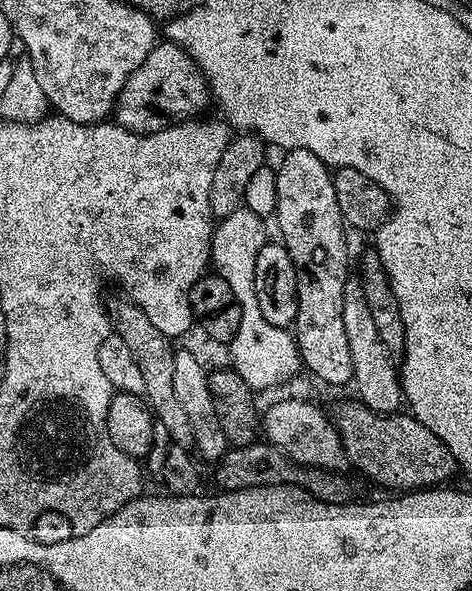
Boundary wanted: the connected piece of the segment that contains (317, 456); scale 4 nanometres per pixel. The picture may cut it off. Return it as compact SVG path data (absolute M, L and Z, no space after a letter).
M287 397L284 401L273 402L267 410L265 408L262 410L261 433L270 444L276 445L288 459L297 465L318 467L328 471L343 471L343 468L348 468L347 452L343 449L343 440L339 438L339 431L335 427L334 420L328 414L326 417L311 401L298 401L295 397Z

